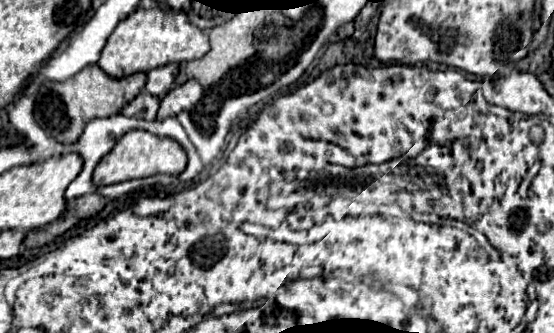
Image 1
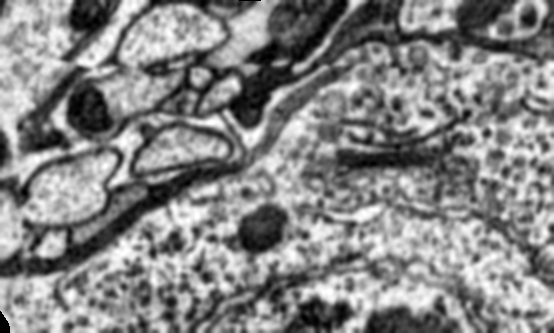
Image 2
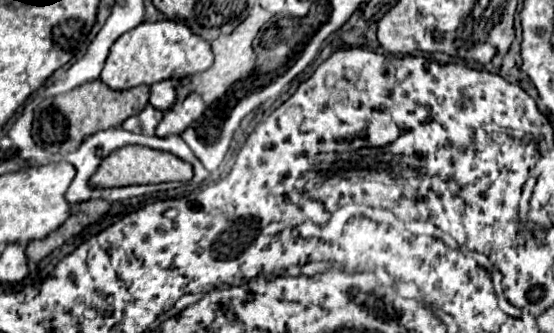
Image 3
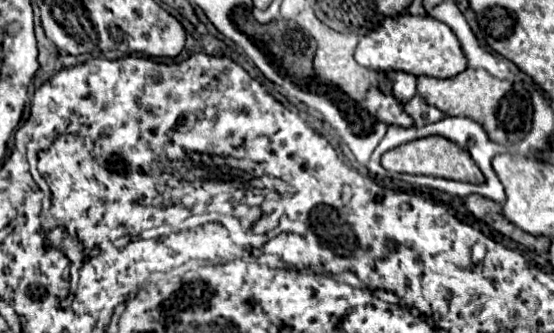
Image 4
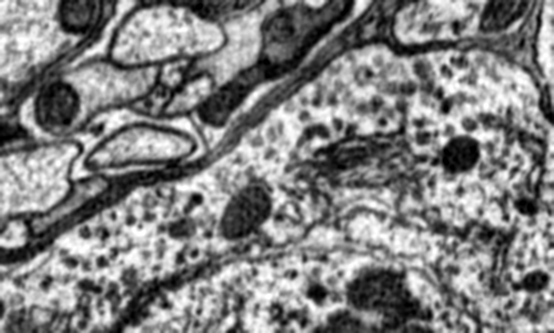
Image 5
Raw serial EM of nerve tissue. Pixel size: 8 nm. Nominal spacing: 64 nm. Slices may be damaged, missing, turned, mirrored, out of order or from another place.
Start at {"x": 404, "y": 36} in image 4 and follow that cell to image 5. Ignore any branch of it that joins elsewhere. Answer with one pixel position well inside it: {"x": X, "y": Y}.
{"x": 153, "y": 34}

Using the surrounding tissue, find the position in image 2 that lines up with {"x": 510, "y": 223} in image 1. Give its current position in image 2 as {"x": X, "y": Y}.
{"x": 541, "y": 214}

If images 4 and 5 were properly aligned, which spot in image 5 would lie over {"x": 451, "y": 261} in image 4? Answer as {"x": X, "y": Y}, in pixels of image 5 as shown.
{"x": 125, "y": 244}

